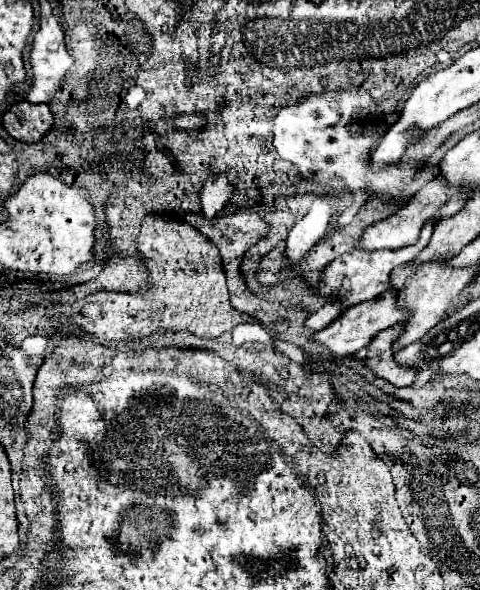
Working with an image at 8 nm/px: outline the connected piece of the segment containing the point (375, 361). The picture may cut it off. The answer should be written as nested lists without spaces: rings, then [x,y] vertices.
[[[396,324],[392,328],[386,328],[382,332],[378,332],[370,344],[368,344],[368,354],[364,358],[364,364],[378,376],[388,380],[390,384],[394,384],[396,388],[404,388],[410,386],[412,380],[416,378],[418,370],[402,370],[396,362],[394,362],[394,354],[390,352],[390,342],[398,332],[402,332],[402,326]]]

